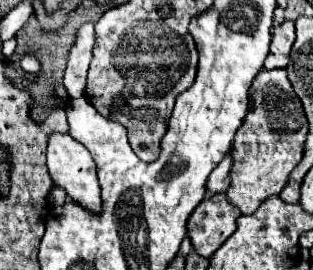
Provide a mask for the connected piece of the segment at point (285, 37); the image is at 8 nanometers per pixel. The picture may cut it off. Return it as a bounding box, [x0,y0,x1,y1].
[264,22,294,70]

